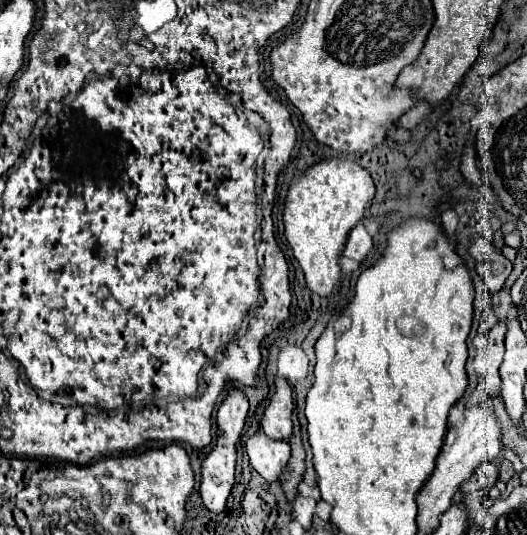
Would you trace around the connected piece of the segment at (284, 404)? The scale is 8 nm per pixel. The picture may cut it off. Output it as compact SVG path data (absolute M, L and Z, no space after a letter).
M281 377L275 379L275 387L275 395L271 397L261 419L261 431L275 441L287 441L293 431L293 391Z

